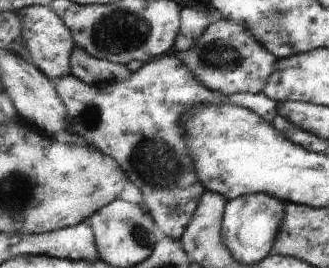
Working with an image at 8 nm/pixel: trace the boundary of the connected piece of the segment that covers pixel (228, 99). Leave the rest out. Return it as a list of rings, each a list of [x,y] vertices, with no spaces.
[[[175,52],[150,61],[123,83],[89,85],[75,75],[53,79],[69,107],[74,133],[83,135],[91,146],[115,157],[142,192],[162,235],[181,241],[192,224],[207,187],[201,183],[195,159],[189,149],[186,129],[189,113],[199,105],[236,105],[258,113],[269,125],[279,113],[279,103],[263,92],[225,95],[209,89]]]

